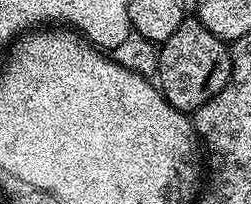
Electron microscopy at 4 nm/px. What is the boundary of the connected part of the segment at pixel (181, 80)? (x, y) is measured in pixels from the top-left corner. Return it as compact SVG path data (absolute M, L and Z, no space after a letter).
M187 19L180 23L180 27L176 27L176 31L172 31L172 35L168 35L166 41L161 42L158 51L156 84L161 89L162 97L166 102L179 109L180 112L192 115L200 107L204 107L204 103L208 103L208 99L212 99L217 93L224 91L224 87L230 81L231 71L232 63L227 42L212 35L212 31L208 31L208 27L204 27L197 19Z

